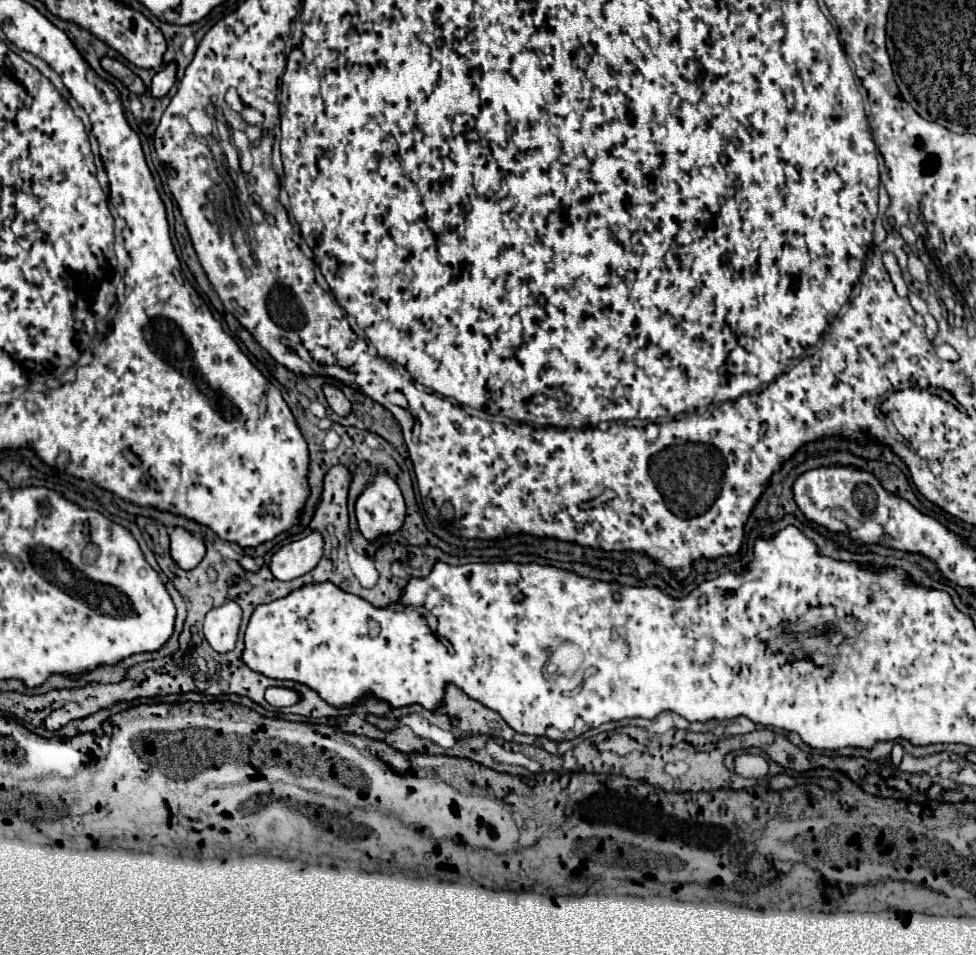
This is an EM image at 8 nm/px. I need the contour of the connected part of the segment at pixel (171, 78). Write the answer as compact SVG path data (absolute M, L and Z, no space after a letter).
M173 60L173 62L165 64L165 66L153 76L153 84L151 84L151 94L153 94L153 96L163 98L163 96L171 90L171 86L175 84L177 68L179 68L179 66L177 66L177 62Z

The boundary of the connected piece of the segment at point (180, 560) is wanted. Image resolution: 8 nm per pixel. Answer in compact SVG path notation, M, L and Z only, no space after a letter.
M175 528L171 534L171 558L183 568L193 570L205 558L205 542L191 536L183 528Z

